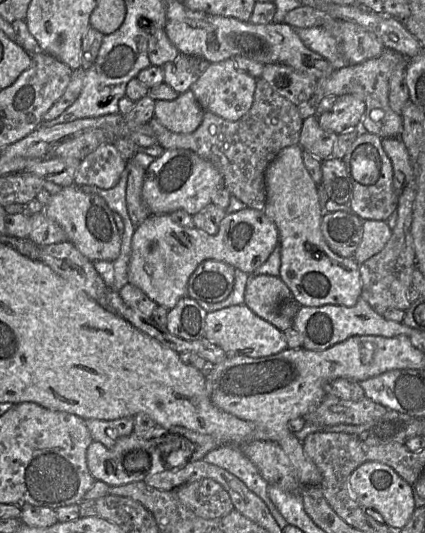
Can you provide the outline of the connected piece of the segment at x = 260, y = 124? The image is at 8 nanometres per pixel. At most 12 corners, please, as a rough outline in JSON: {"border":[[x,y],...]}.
{"border":[[257,78],[250,110],[204,111],[191,133],[148,125],[165,150],[210,162],[223,187],[263,211],[265,170],[299,143],[298,106]]}

